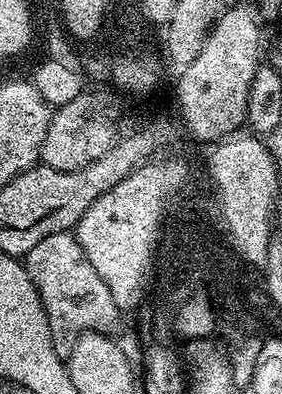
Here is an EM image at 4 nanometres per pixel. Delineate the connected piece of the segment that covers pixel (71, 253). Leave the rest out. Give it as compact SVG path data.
M73 232L40 239L40 243L26 253L24 264L28 279L32 279L40 295L40 303L44 303L44 315L48 315L48 331L52 331L52 347L56 347L56 355L69 359L80 335L96 333L100 327L106 327L102 325L117 323L120 311L116 307L116 299L112 299L108 283L100 279L96 267L88 263L88 255L84 255L84 247L80 247Z

